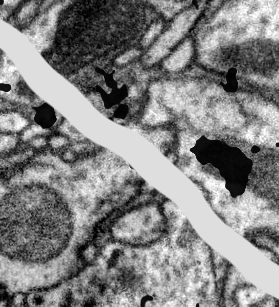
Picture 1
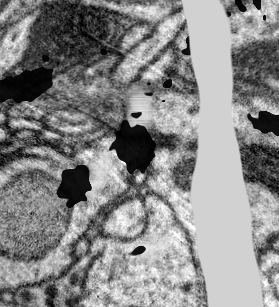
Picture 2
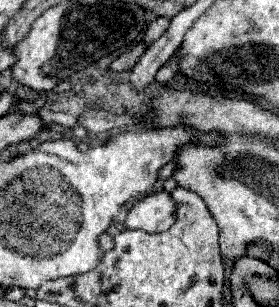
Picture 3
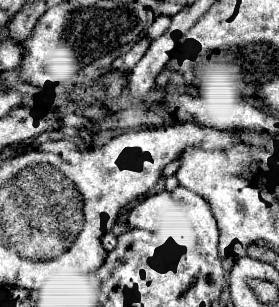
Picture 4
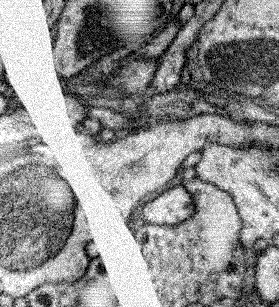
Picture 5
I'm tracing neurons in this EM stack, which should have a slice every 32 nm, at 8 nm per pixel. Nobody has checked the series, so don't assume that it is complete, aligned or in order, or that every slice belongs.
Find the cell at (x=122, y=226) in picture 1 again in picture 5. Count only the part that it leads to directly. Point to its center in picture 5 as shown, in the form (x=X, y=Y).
(x=172, y=207)

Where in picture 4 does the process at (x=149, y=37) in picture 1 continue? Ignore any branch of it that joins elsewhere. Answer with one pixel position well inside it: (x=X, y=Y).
(x=159, y=27)

